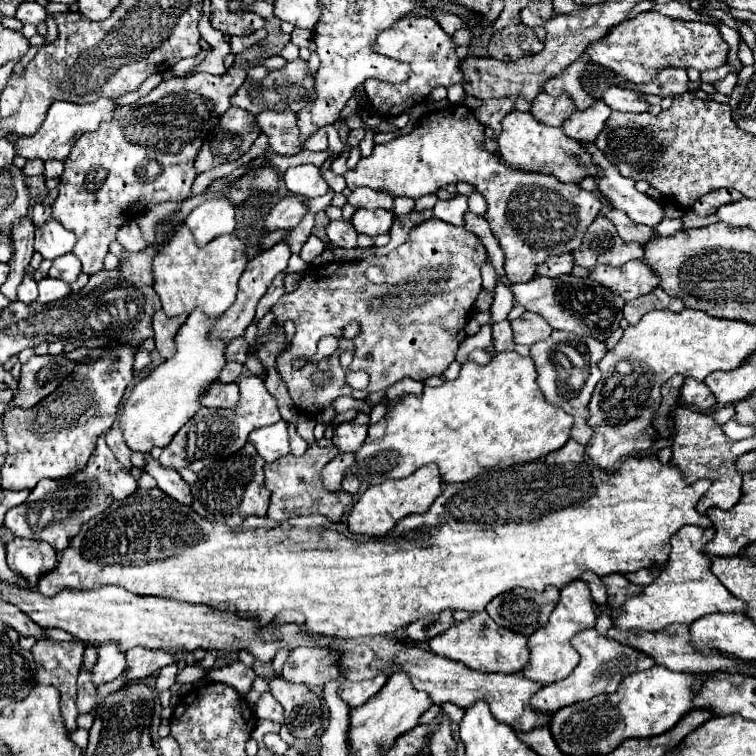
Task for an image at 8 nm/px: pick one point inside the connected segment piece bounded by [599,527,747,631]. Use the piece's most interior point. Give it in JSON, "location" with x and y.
{"location":[686,590]}

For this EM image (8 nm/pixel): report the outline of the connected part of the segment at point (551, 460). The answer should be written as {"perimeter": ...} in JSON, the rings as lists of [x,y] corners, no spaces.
{"perimeter":[[[569,439],[561,449],[553,451],[547,455],[547,463],[549,465],[563,465],[563,463],[579,463],[585,455],[585,447],[581,443],[577,443],[575,439]]]}

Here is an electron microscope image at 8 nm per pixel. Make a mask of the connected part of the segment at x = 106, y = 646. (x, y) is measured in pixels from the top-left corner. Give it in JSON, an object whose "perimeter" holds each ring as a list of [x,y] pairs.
{"perimeter":[[[107,641],[101,643],[99,647],[99,661],[93,669],[93,681],[99,687],[105,681],[113,681],[117,679],[123,669],[125,669],[127,661],[125,661],[125,653],[119,649],[117,641]]]}

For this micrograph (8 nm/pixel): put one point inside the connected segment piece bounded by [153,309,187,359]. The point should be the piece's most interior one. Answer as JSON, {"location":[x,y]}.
{"location":[165,327]}

